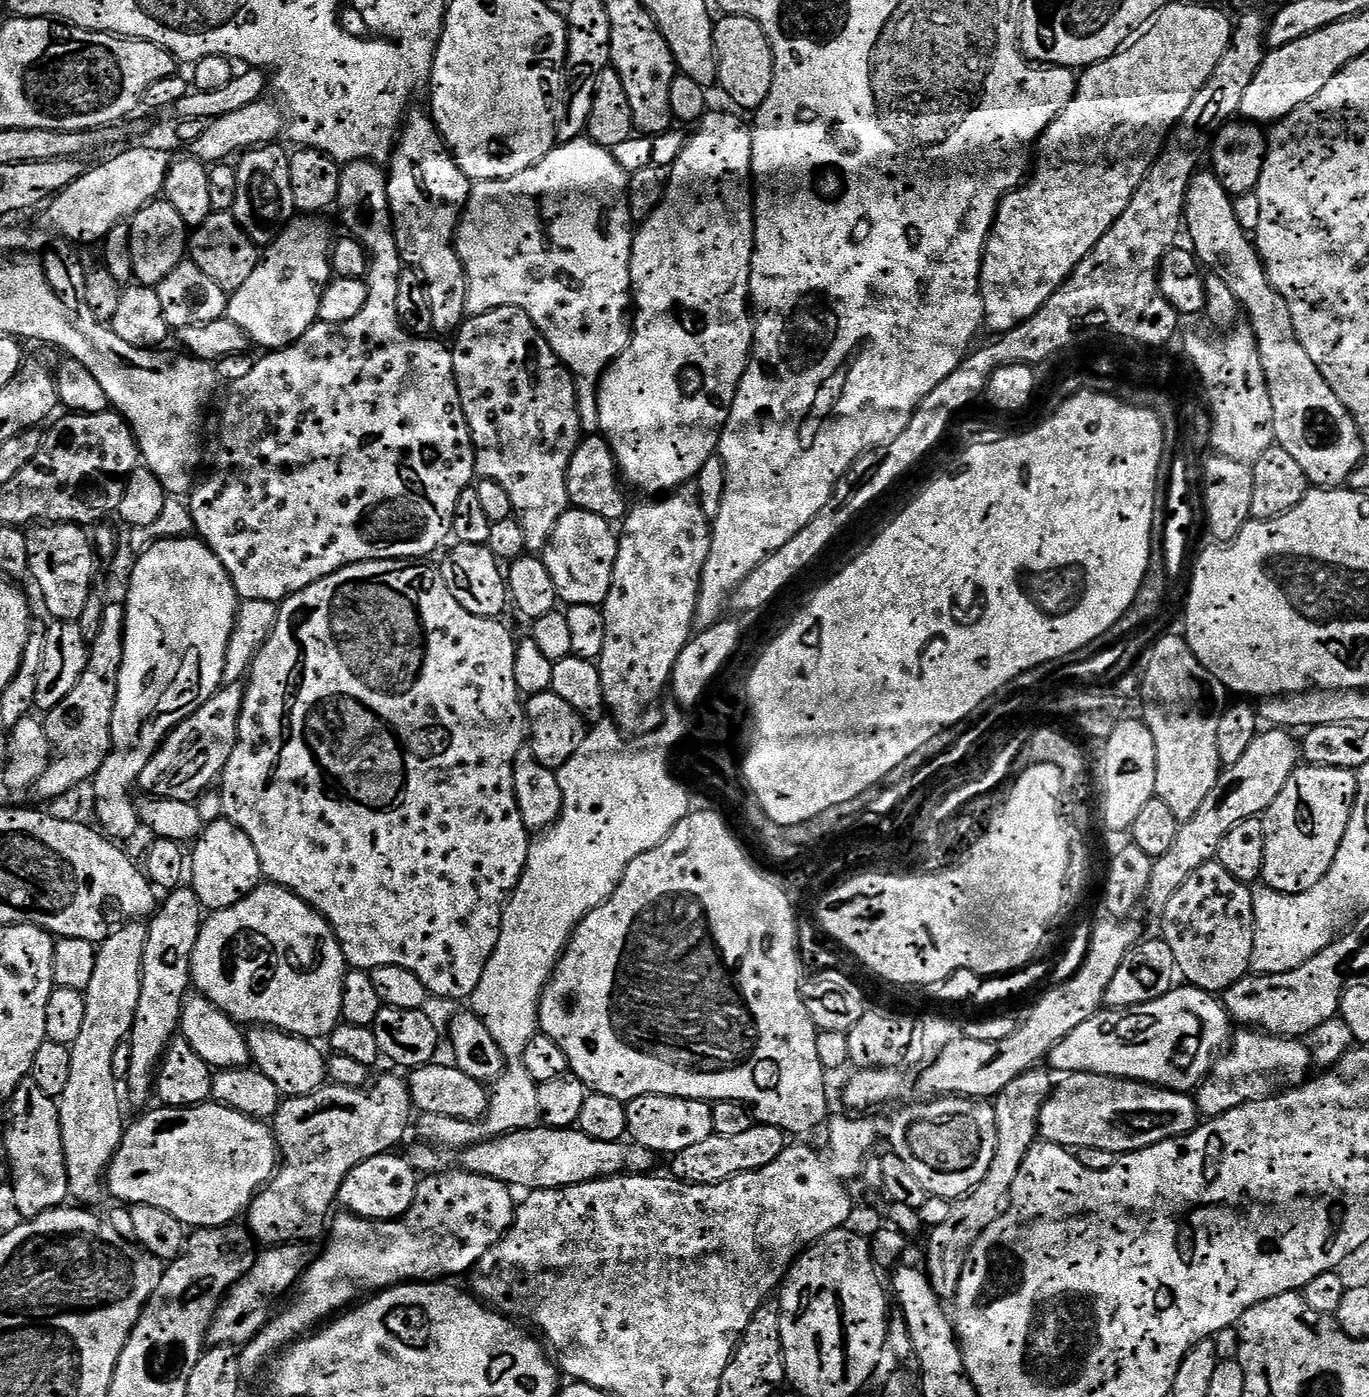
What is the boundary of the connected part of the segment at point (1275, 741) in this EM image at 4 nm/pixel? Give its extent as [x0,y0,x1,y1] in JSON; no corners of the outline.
[1146,726,1302,910]

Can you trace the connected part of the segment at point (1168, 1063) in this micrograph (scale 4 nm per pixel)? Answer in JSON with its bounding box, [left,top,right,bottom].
[1046,986,1230,1093]

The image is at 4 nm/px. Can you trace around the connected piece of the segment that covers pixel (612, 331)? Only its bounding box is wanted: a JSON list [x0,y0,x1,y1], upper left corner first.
[456,138,634,434]

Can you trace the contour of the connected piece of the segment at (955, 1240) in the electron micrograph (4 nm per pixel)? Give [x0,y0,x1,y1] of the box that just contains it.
[924,1066,1054,1302]

